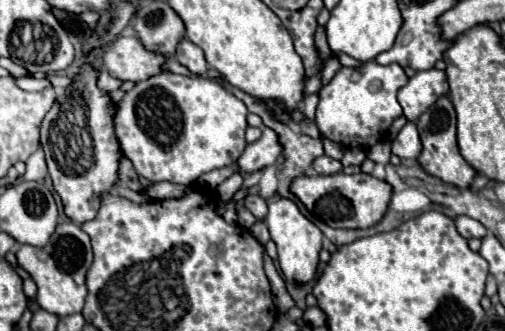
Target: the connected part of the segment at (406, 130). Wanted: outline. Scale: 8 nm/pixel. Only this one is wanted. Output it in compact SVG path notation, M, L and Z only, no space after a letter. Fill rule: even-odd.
M406 122L406 126L398 132L392 142L392 154L400 158L418 158L422 152L422 144L418 138L418 128L414 122Z

